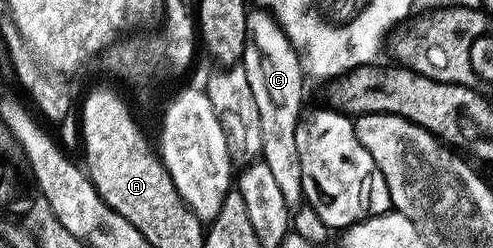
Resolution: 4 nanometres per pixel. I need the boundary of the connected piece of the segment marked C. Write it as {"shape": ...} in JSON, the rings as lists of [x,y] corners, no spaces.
{"shape":[[[277,23],[271,30],[254,30],[248,35],[241,67],[247,74],[263,131],[262,159],[271,169],[290,211],[298,211],[304,203],[302,167],[295,136],[305,106],[305,75],[300,56]]]}

